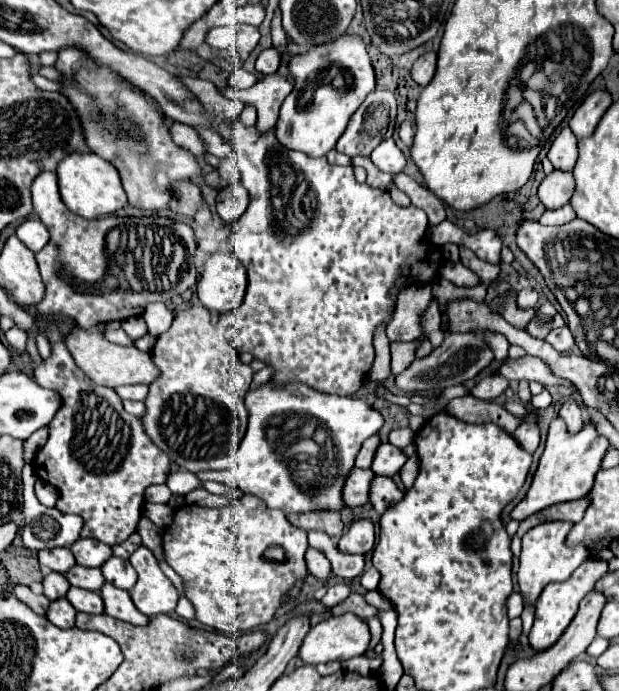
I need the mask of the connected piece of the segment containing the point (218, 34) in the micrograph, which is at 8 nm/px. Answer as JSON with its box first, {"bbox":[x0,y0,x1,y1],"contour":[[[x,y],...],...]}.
{"bbox":[207,28,233,48],"contour":[[[215,28],[209,32],[207,42],[215,48],[227,48],[233,44],[233,30],[231,28]]]}

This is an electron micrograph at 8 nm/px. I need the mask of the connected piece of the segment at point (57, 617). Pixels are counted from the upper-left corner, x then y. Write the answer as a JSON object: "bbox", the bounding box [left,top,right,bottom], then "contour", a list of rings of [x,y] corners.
{"bbox":[47,598,77,628],"contour":[[[67,598],[53,600],[49,610],[47,610],[47,618],[59,628],[73,628],[75,626],[75,616],[77,616],[77,610],[69,604]]]}

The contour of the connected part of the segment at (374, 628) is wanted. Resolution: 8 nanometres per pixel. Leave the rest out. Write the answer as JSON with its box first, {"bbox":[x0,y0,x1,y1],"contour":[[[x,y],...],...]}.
{"bbox":[367,616,383,650],"contour":[[[375,616],[375,618],[369,618],[369,620],[367,620],[367,624],[369,624],[369,628],[371,628],[371,634],[373,634],[373,638],[371,638],[371,644],[369,644],[369,650],[373,650],[373,648],[375,648],[375,644],[381,640],[383,626],[381,626],[381,620],[379,620],[379,616]]]}

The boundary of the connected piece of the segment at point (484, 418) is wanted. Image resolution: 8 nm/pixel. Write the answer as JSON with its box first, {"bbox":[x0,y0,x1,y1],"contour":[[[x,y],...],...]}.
{"bbox":[447,394,541,434],"contour":[[[473,394],[461,396],[461,398],[453,398],[447,406],[447,412],[451,412],[455,418],[469,422],[469,424],[485,424],[485,422],[493,422],[497,424],[501,430],[513,434],[523,422],[529,424],[539,424],[541,416],[535,408],[527,408],[527,416],[519,418],[513,416],[511,412],[507,412],[503,406],[495,404],[495,402],[485,402],[475,398]]]}

